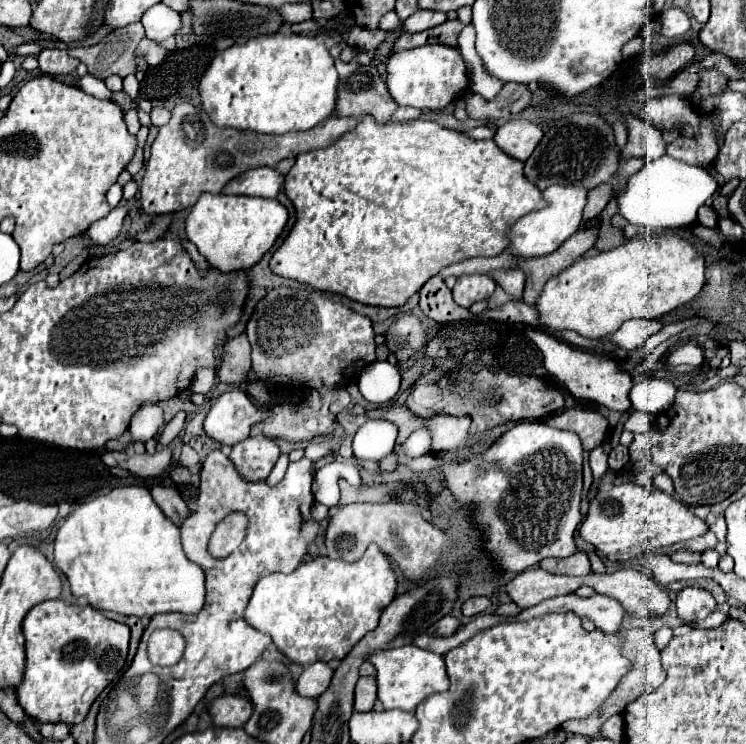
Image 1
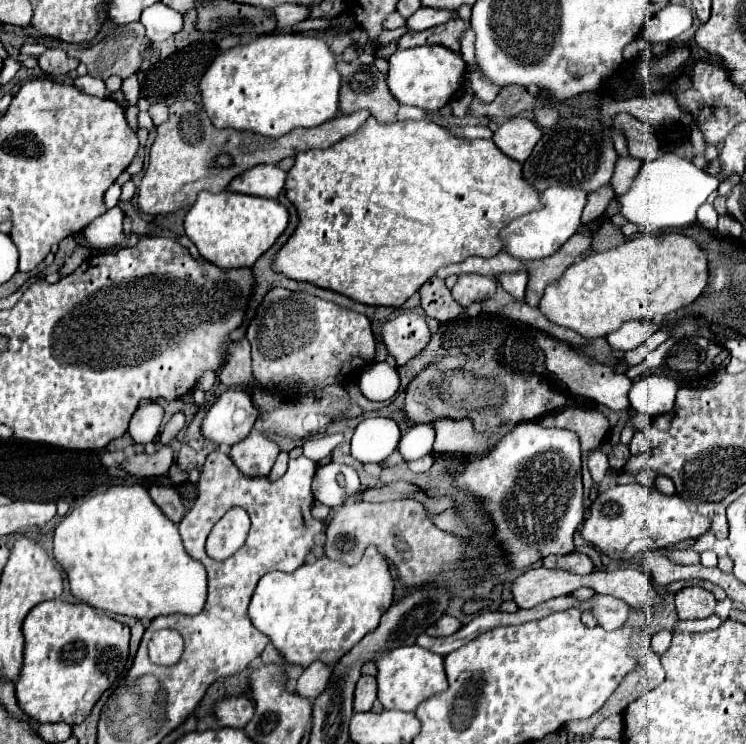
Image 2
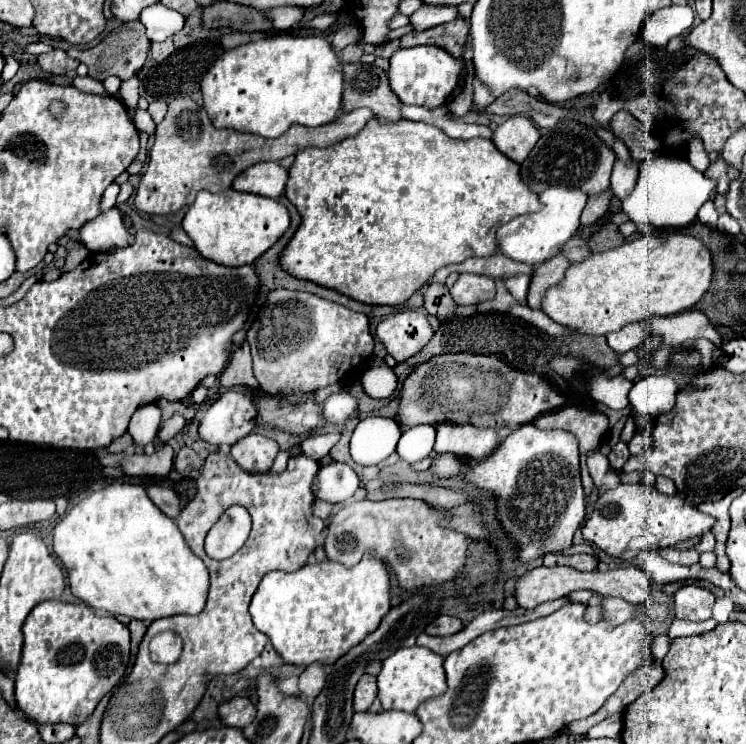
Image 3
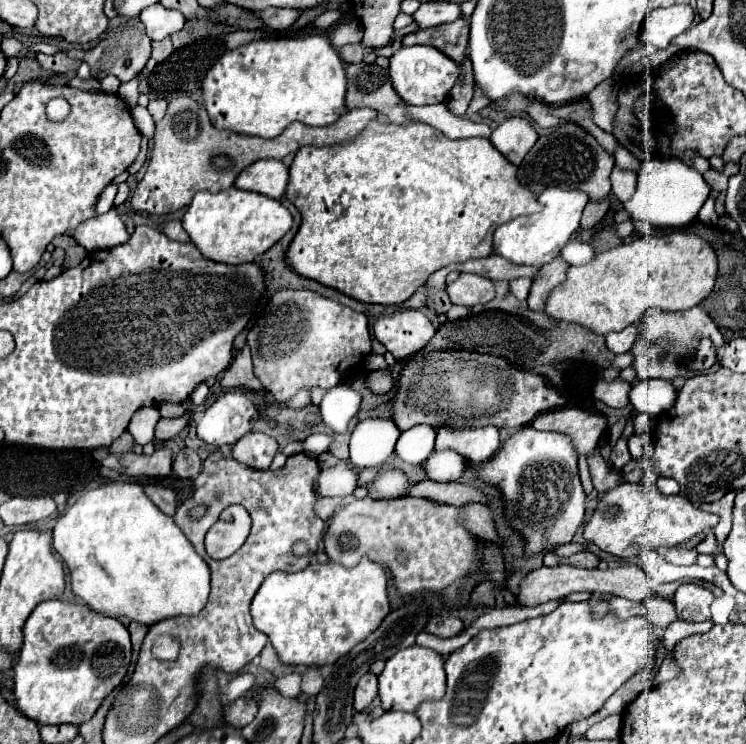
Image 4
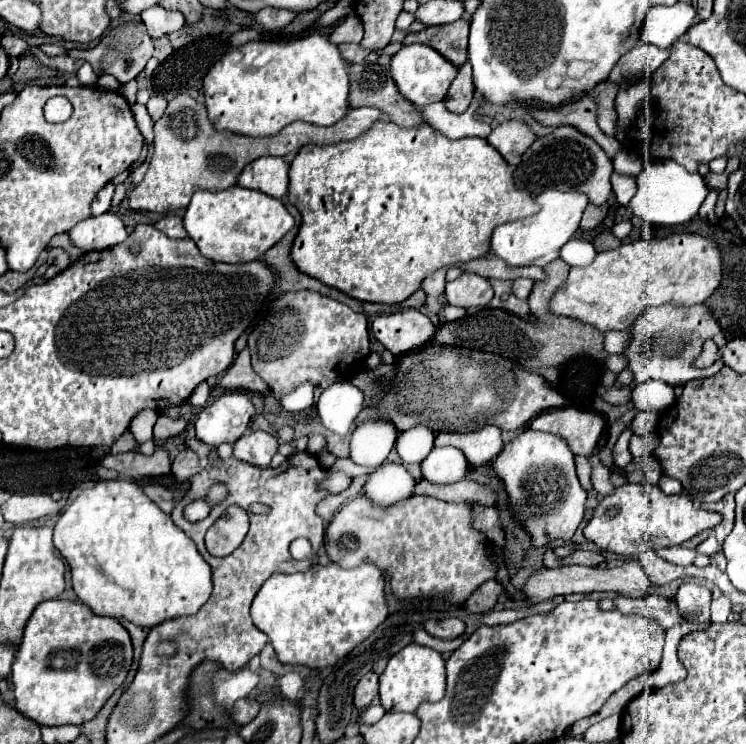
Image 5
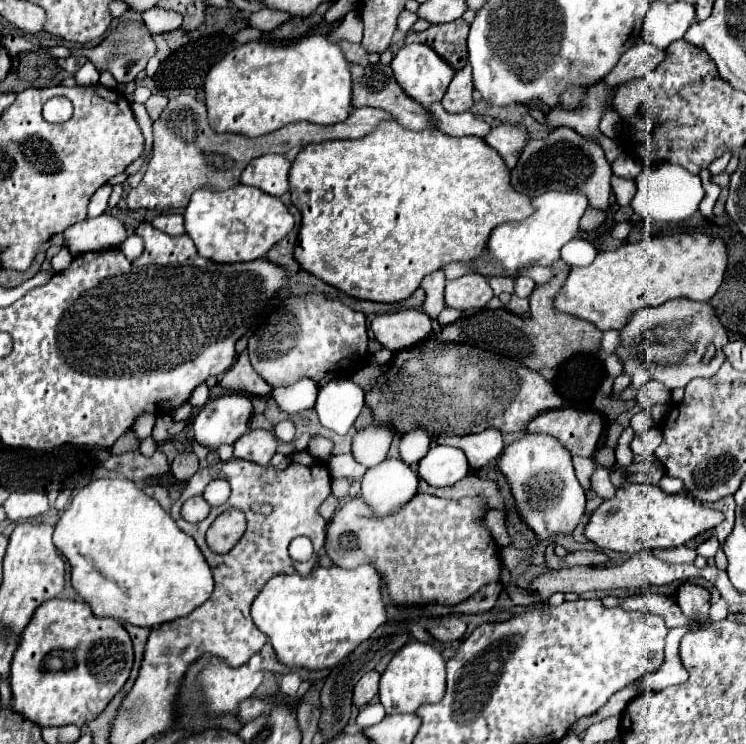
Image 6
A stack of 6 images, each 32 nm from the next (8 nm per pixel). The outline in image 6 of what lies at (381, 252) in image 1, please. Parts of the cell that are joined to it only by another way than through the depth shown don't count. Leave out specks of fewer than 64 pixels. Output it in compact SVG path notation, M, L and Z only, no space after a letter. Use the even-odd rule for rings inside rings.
M388 120L384 124L378 124L374 132L368 136L362 136L358 140L332 140L324 144L308 144L300 150L296 160L290 168L290 200L302 214L302 226L296 238L294 256L296 262L312 272L316 278L324 280L330 286L336 286L338 290L346 292L352 298L360 300L372 300L372 302L400 302L412 296L416 288L420 288L420 282L424 276L432 274L434 270L444 268L450 262L470 262L484 254L490 232L506 222L524 220L532 214L532 200L524 196L522 192L516 192L510 184L510 168L506 168L502 156L490 148L482 138L476 136L464 136L464 138L450 138L442 134L436 128L424 128L420 132L406 130L394 120Z

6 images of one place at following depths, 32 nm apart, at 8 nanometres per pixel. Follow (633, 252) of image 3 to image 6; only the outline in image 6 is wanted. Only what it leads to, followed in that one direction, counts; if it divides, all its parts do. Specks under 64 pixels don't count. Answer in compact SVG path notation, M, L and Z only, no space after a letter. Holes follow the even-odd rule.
M678 233L670 236L645 237L636 244L624 244L612 252L598 252L596 260L586 268L572 268L568 280L556 294L556 310L592 322L600 330L622 330L630 316L646 306L660 306L674 298L686 298L692 302L708 302L726 270L726 246L718 238L702 233Z

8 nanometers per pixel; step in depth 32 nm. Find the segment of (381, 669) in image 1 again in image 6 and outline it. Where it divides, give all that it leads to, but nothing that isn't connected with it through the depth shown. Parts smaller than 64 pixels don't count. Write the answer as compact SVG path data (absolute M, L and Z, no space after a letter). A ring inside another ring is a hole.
M412 642L406 644L388 664L380 676L380 704L388 714L394 712L416 712L424 702L440 702L446 692L446 662L442 654L430 646Z

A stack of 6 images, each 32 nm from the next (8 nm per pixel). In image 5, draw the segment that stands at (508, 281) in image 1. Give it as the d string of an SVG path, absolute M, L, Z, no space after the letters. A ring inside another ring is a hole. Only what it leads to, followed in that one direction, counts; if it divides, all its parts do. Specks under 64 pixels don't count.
M518 278L518 280L512 282L512 292L514 292L514 296L518 296L520 300L524 300L524 298L528 298L532 286L534 286L534 280L530 280L530 278Z

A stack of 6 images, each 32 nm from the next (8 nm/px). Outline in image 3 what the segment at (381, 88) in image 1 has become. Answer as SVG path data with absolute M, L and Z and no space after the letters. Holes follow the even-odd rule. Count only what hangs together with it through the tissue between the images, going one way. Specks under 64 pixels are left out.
M342 64L344 72L344 112L370 108L376 118L398 122L402 102L392 96L388 76L374 64Z

